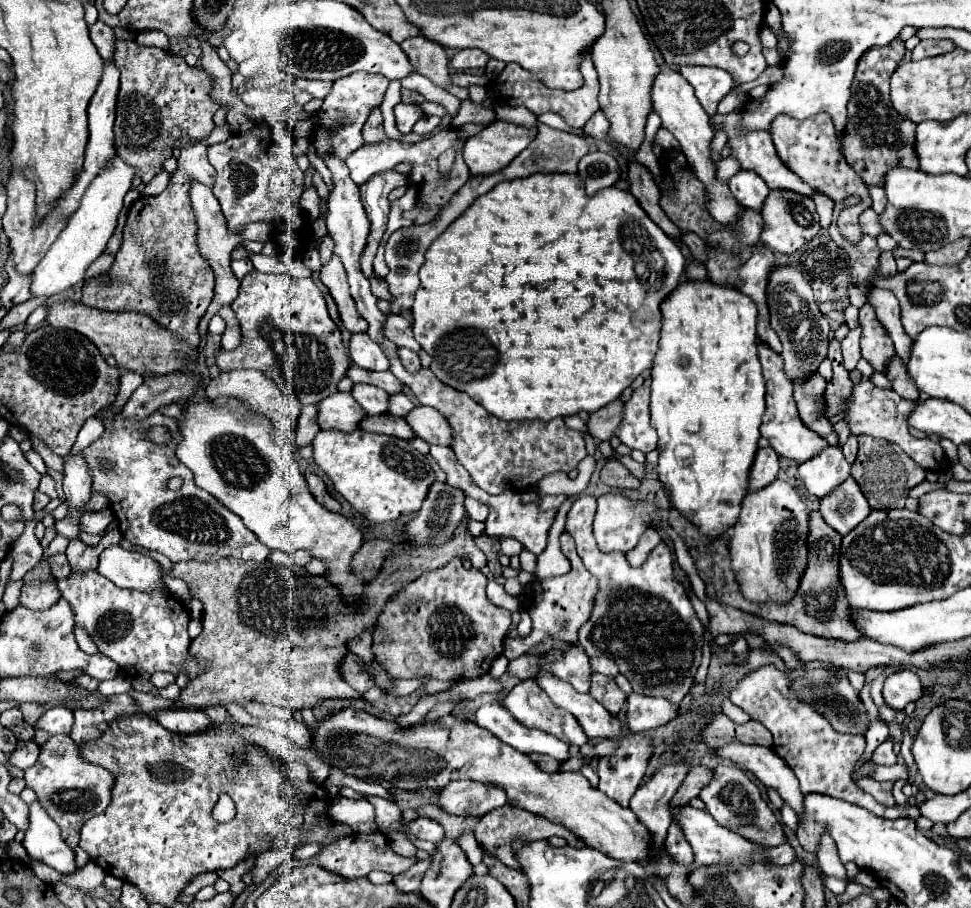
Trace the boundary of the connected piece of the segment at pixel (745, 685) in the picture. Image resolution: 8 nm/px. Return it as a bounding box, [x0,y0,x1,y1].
[730,664,921,820]

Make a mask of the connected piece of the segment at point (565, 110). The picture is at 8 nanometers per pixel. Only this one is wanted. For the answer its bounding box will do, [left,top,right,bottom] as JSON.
[492,48,600,128]

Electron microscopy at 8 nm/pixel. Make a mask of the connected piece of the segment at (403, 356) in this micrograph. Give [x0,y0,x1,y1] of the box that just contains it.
[398,348,420,372]

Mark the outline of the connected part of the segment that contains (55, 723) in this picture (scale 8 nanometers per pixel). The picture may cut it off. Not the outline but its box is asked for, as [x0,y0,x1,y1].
[34,706,74,735]

